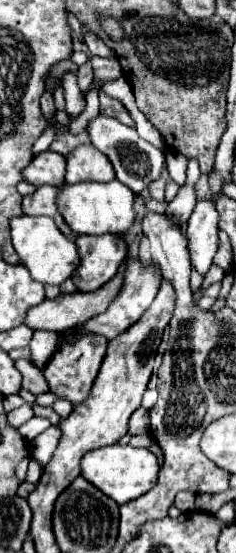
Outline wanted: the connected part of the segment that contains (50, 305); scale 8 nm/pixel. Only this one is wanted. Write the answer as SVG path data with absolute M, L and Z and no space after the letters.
M122 265L122 269L120 269L106 285L102 285L102 289L96 289L96 291L92 291L92 293L76 291L76 293L72 293L72 295L58 295L58 297L52 299L52 301L50 301L50 299L42 301L40 305L36 305L34 309L28 311L28 315L26 315L26 325L28 325L30 329L48 329L48 331L58 331L58 333L64 333L64 331L68 331L68 329L72 329L72 327L84 325L84 323L90 321L92 317L104 313L104 309L108 309L110 301L114 301L114 297L120 293L122 281L124 281L124 271L126 271L126 267Z

